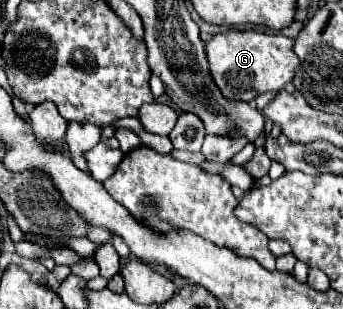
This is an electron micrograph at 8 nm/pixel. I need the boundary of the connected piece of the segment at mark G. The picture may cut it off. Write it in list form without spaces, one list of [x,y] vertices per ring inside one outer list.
[[[227,30],[215,34],[205,44],[209,72],[221,94],[239,102],[253,102],[259,94],[279,92],[293,80],[299,58],[293,52],[293,40],[281,34],[265,34],[257,30]]]

